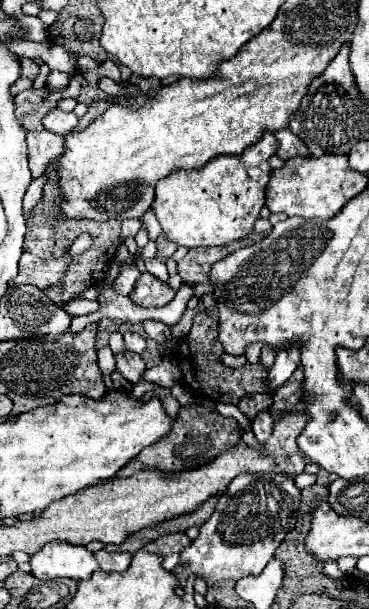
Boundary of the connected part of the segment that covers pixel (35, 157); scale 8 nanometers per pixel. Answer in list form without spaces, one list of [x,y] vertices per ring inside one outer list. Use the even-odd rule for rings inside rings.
[[[48,130],[42,132],[28,132],[28,150],[30,150],[30,170],[34,178],[44,174],[44,168],[52,158],[58,158],[64,152],[62,136],[56,136]]]

